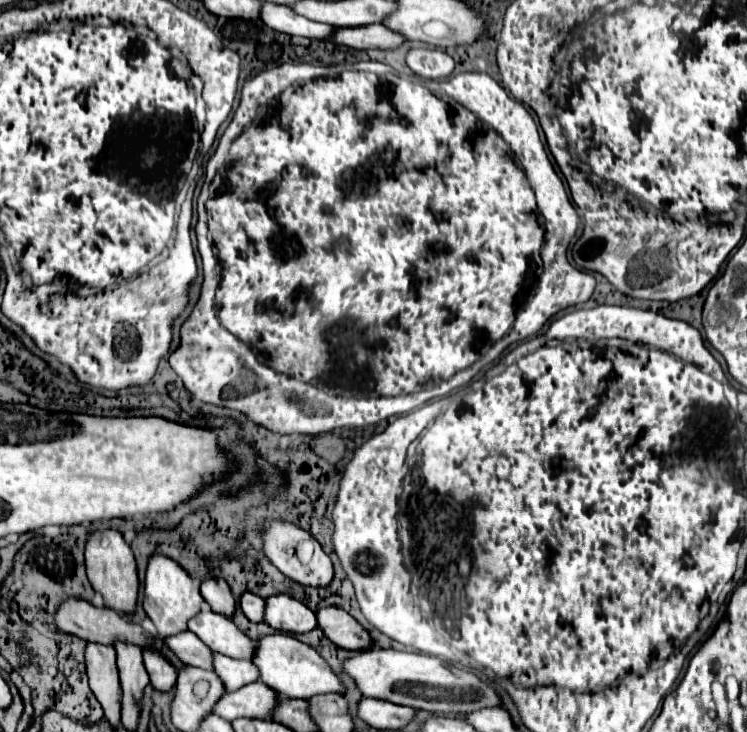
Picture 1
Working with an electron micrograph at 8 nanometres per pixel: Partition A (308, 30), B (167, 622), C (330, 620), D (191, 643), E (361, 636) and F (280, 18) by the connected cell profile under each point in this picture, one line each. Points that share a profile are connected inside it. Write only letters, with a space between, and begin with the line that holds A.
A F
B
C E
D

